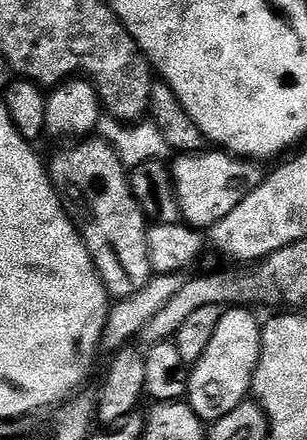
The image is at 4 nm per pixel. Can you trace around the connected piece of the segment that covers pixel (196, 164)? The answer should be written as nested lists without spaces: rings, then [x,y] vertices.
[[[204,151],[188,153],[174,158],[175,165],[170,166],[171,178],[175,181],[175,194],[179,200],[179,211],[186,224],[200,230],[210,230],[216,225],[245,195],[249,195],[263,181],[265,169],[262,164],[251,159],[234,156],[226,151]]]

